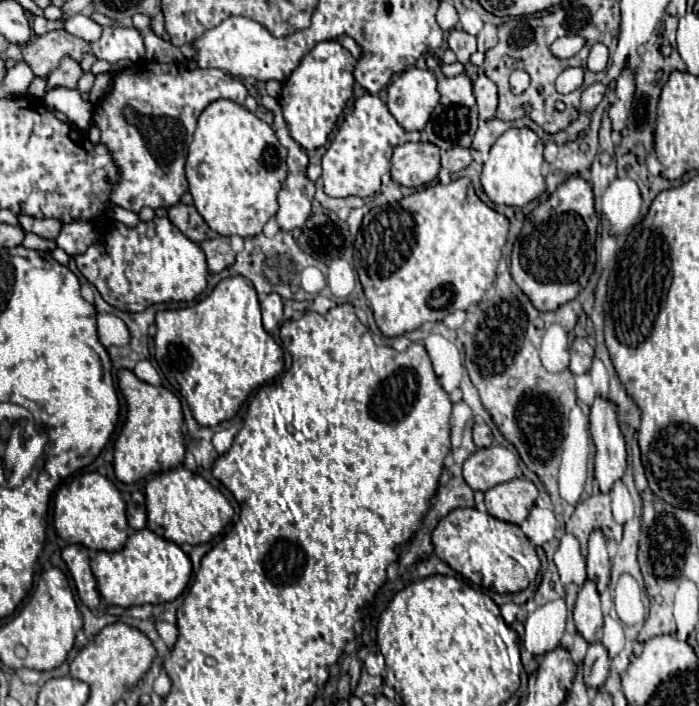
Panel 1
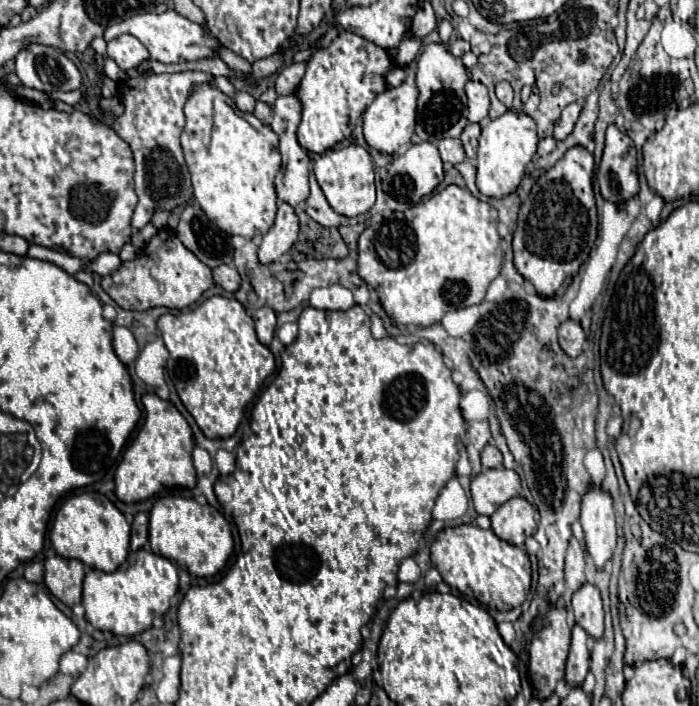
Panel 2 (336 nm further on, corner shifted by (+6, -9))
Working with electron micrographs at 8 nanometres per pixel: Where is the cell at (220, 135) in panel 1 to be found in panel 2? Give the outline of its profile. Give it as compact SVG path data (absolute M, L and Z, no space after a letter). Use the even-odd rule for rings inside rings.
M211 83L195 85L195 91L189 95L185 103L185 131L181 135L181 147L185 153L185 161L191 173L193 195L203 207L205 215L215 223L221 231L229 235L241 237L255 237L265 235L271 229L277 213L277 195L275 195L275 175L281 167L281 153L279 153L279 137L273 133L269 125L259 121L251 113L239 113L235 107L229 105L231 101Z

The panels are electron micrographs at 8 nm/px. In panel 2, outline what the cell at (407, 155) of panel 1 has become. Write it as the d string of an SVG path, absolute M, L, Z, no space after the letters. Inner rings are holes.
M421 141L419 145L411 145L407 151L403 151L391 165L387 171L387 179L383 181L383 191L387 195L391 195L395 201L399 203L407 203L407 205L415 205L419 203L423 197L431 195L431 191L443 181L443 169L441 169L441 157L439 151L433 143L429 141Z

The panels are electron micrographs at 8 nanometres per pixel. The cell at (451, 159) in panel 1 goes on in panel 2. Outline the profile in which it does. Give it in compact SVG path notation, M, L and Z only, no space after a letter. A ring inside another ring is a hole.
M443 139L439 141L439 153L445 163L461 163L465 159L465 151L461 139Z

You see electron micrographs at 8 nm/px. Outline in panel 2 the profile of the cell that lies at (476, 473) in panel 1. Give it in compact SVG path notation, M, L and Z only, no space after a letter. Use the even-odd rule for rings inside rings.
M505 467L483 469L471 481L471 495L473 505L479 515L493 515L497 507L505 501L519 497L521 493L521 479L515 471Z

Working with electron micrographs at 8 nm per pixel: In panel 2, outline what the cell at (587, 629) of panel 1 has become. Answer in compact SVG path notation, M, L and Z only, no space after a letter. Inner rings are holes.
M575 625L573 639L571 639L571 651L567 657L567 667L565 667L565 681L571 687L581 687L581 683L585 681L585 675L589 671L587 639L589 639L589 635L579 625Z

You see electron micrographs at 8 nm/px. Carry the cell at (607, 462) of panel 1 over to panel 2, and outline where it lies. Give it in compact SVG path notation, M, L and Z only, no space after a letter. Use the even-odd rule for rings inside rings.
M593 487L587 491L587 495L583 497L581 503L581 525L583 525L583 533L585 533L585 549L587 555L591 557L591 563L597 569L603 569L605 563L613 557L615 551L615 513L613 513L613 499L603 491L595 491Z

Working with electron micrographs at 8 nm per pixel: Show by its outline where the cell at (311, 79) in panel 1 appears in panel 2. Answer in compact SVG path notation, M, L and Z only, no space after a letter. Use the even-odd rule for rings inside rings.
M341 29L337 39L327 49L317 51L309 59L305 77L297 87L297 95L303 105L303 119L297 129L299 145L307 151L323 153L347 139L361 113L367 109L367 103L387 89L385 77L393 67L395 61L385 49Z

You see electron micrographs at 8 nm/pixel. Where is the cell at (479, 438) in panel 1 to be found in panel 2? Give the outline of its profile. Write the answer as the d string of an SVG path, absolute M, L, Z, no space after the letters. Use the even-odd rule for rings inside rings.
M489 443L489 445L483 449L481 463L483 463L485 469L487 469L487 467L501 467L501 463L503 463L503 455L501 455L501 451L499 451L493 443Z

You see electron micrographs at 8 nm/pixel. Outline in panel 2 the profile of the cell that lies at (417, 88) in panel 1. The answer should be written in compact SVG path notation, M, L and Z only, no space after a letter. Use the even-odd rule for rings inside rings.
M407 75L405 83L401 87L387 89L385 93L375 97L375 101L363 113L363 135L365 135L365 141L369 147L377 149L379 153L393 155L409 145L411 135L415 131L417 95L419 95L419 91L415 91L415 77Z

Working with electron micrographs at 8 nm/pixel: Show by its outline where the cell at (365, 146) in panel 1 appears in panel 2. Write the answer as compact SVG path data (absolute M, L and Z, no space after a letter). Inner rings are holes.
M345 145L325 151L313 167L319 187L323 189L333 211L345 217L357 217L367 213L375 203L375 183L373 183L373 159L367 149L359 145Z

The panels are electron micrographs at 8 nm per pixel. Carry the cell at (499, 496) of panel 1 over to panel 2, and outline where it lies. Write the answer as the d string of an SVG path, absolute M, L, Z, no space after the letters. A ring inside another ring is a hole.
M515 497L503 503L495 515L491 515L491 529L499 539L523 547L525 539L537 531L535 507L527 499Z

